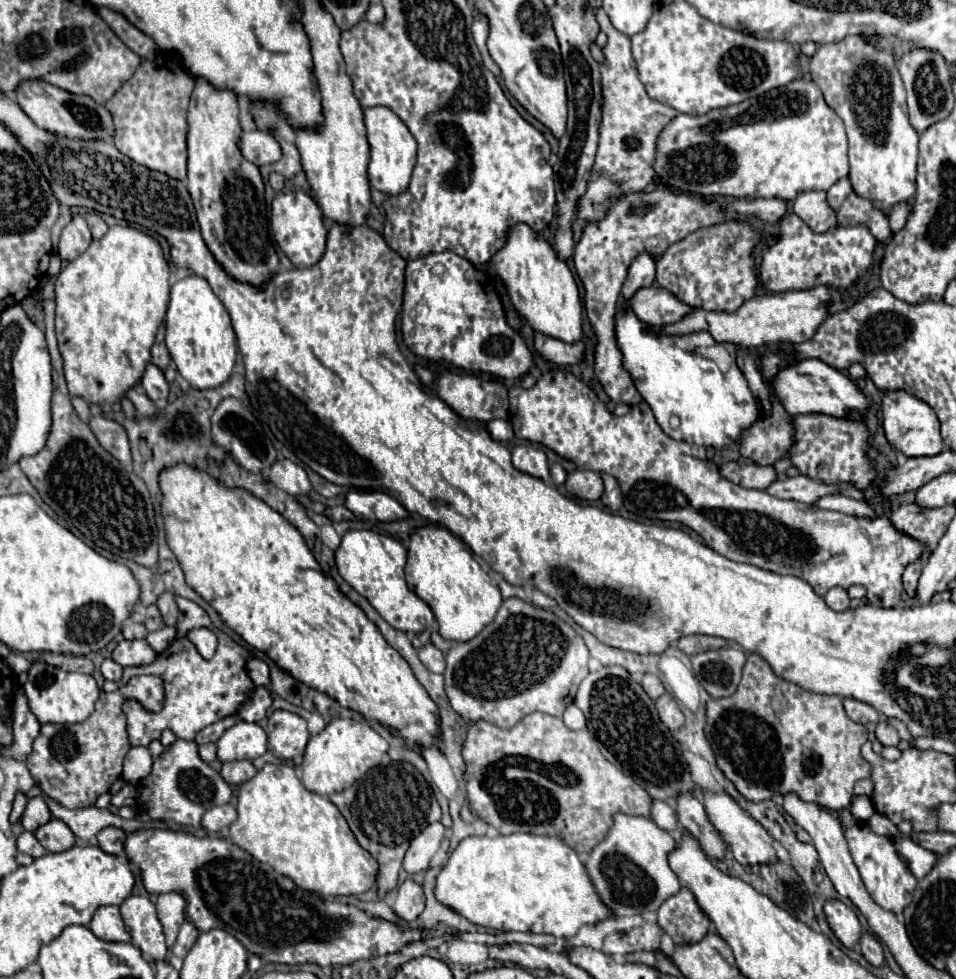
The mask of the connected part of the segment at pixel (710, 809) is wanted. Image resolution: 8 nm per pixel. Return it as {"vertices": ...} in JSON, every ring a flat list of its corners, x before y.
{"vertices":[[702,790,702,794,704,794,704,808,708,814,708,820,720,832,728,850,734,854,734,858,740,864,744,866,746,864,768,864,768,862,778,860,772,848,772,836,764,830,762,824,758,824,748,812,744,812,732,796,728,796,726,792,708,792,708,790]]}

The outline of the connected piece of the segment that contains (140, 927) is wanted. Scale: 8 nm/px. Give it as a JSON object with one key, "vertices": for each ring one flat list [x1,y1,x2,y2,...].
{"vertices":[[128,896,120,904,120,914,132,936,132,944,142,950,146,960,166,960,168,948,164,946,164,934,156,908,148,896]]}

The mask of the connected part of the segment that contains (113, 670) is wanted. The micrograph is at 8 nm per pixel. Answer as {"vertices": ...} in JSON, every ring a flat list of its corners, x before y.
{"vertices":[[106,658,106,660,102,662,100,670,102,670,102,674,104,674,106,680,116,680,116,678,120,678,120,674,122,674,122,666,120,666,118,662,114,662,112,658]]}

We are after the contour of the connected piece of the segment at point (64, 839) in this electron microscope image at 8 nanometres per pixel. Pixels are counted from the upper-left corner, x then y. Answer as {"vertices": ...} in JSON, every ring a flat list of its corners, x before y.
{"vertices":[[56,818,40,826,34,832,34,836,48,852,64,852,76,844,76,836,72,834,72,830,62,820,56,820]]}

